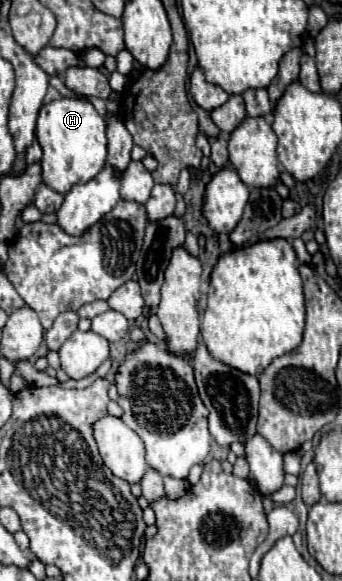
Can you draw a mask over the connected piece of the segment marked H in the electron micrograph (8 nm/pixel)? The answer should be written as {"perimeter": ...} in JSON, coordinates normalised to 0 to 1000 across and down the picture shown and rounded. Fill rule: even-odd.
{"perimeter":[[[178,167],[120,184],[102,236],[126,256],[126,315],[173,332],[196,332],[225,315],[266,312],[313,277],[313,212],[254,170]]]}

